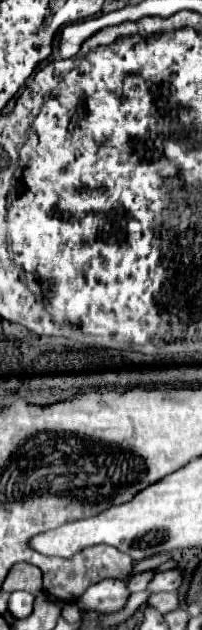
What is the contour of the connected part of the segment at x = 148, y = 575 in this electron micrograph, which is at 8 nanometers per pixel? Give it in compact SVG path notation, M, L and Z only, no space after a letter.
M147 570L147 572L139 572L139 574L131 576L131 580L129 580L131 592L141 592L141 590L145 590L147 584L149 584L149 580L151 580L153 576L155 576L155 570Z

